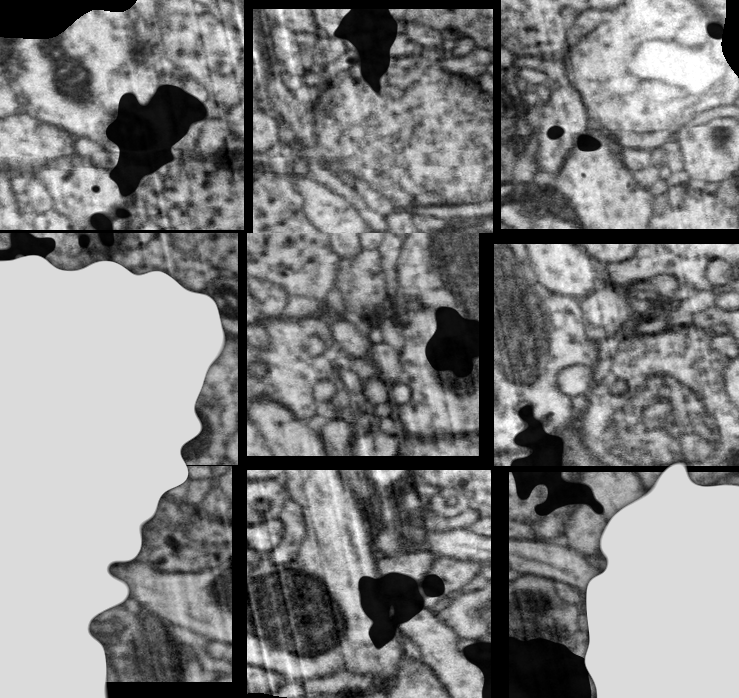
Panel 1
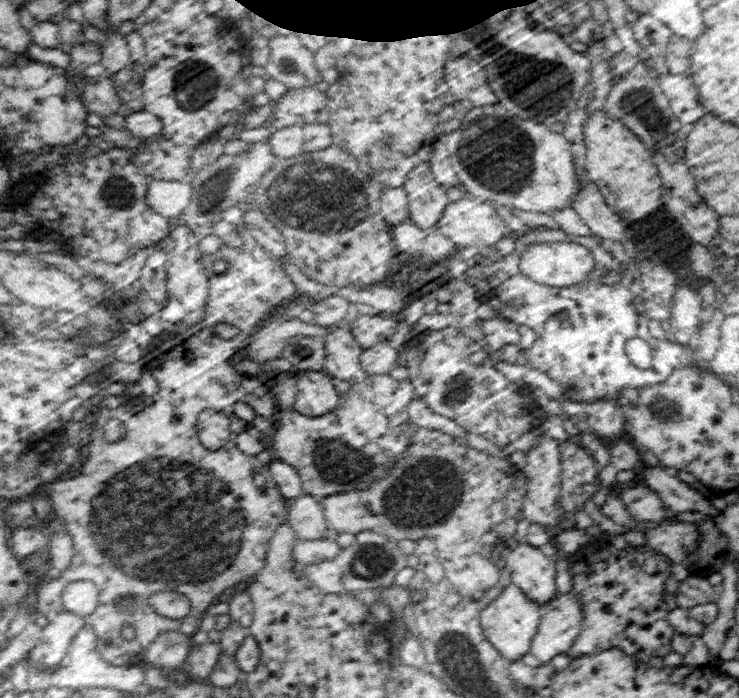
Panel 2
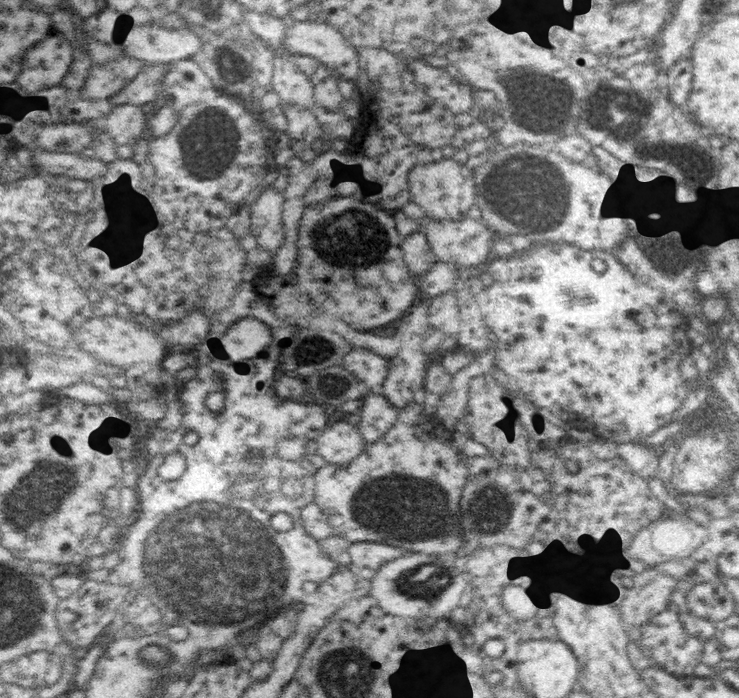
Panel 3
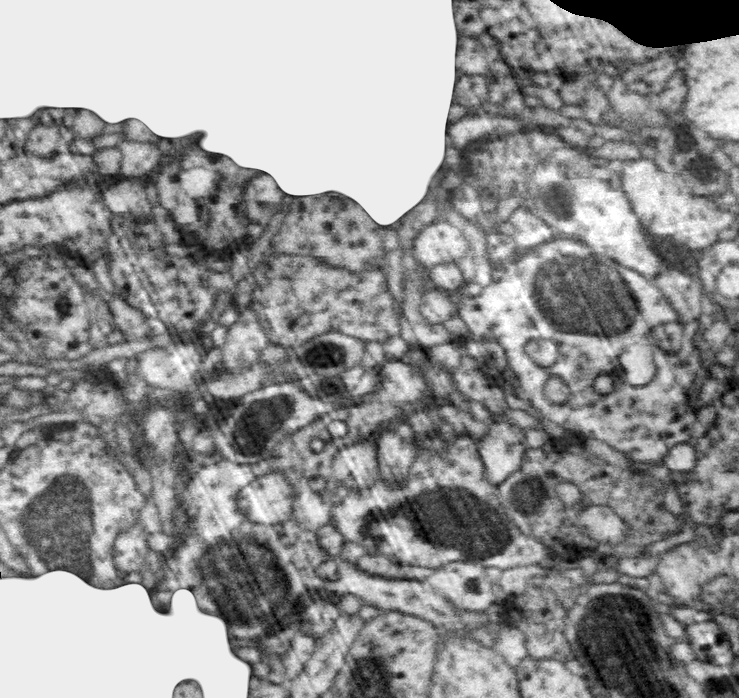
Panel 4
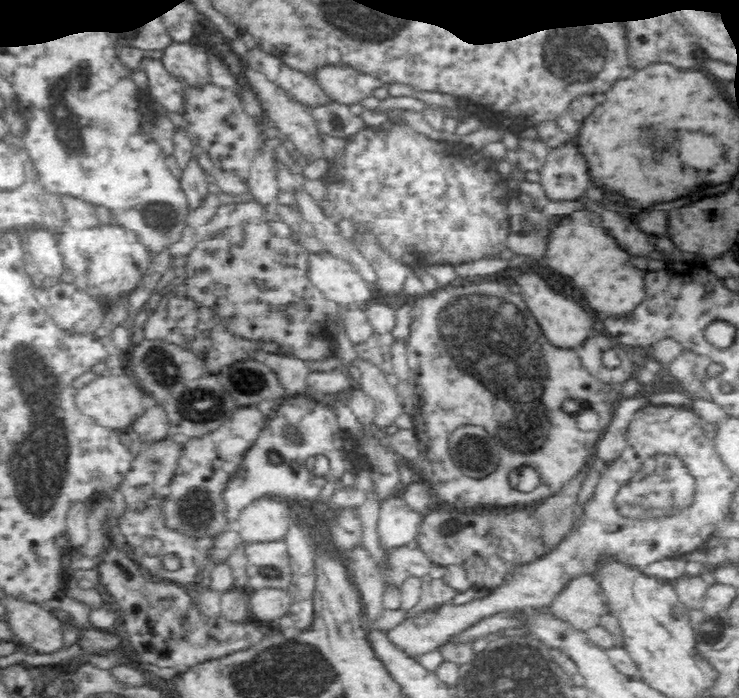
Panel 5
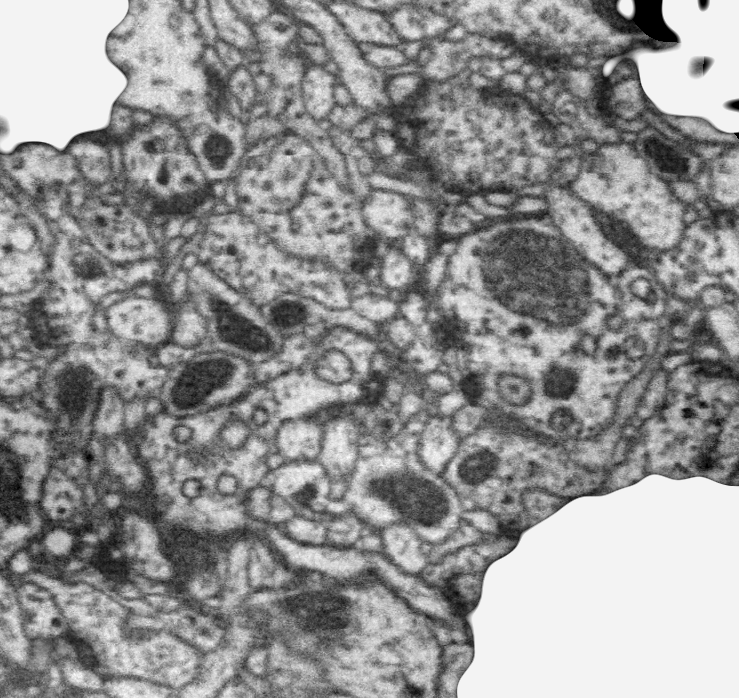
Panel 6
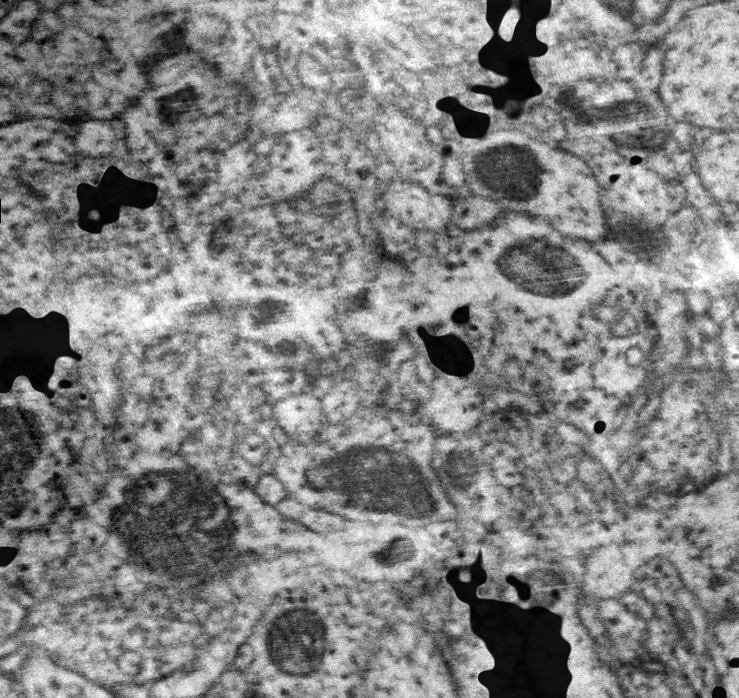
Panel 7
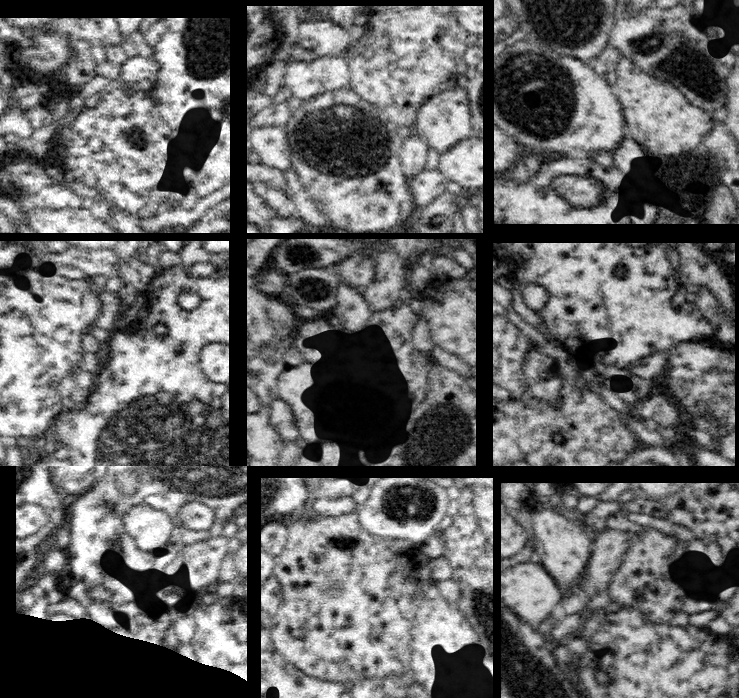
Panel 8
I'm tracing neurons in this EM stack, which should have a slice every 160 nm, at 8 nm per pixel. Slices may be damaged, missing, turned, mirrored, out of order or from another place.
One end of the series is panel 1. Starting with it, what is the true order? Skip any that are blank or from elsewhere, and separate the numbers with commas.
1, 5, 6, 4, 7, 3, 8, 2

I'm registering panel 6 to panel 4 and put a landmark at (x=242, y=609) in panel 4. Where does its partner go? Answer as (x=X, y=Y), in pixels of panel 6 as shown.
(x=174, y=558)

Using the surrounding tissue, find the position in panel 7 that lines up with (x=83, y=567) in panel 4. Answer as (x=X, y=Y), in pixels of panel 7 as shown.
(x=19, y=504)

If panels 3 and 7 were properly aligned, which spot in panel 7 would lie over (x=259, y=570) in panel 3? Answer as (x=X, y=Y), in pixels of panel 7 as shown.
(x=217, y=532)

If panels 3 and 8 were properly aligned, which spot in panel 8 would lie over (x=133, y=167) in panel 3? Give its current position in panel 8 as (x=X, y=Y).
(x=129, y=65)

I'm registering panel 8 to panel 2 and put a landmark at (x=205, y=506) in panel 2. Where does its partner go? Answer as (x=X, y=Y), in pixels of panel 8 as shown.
(x=207, y=442)

